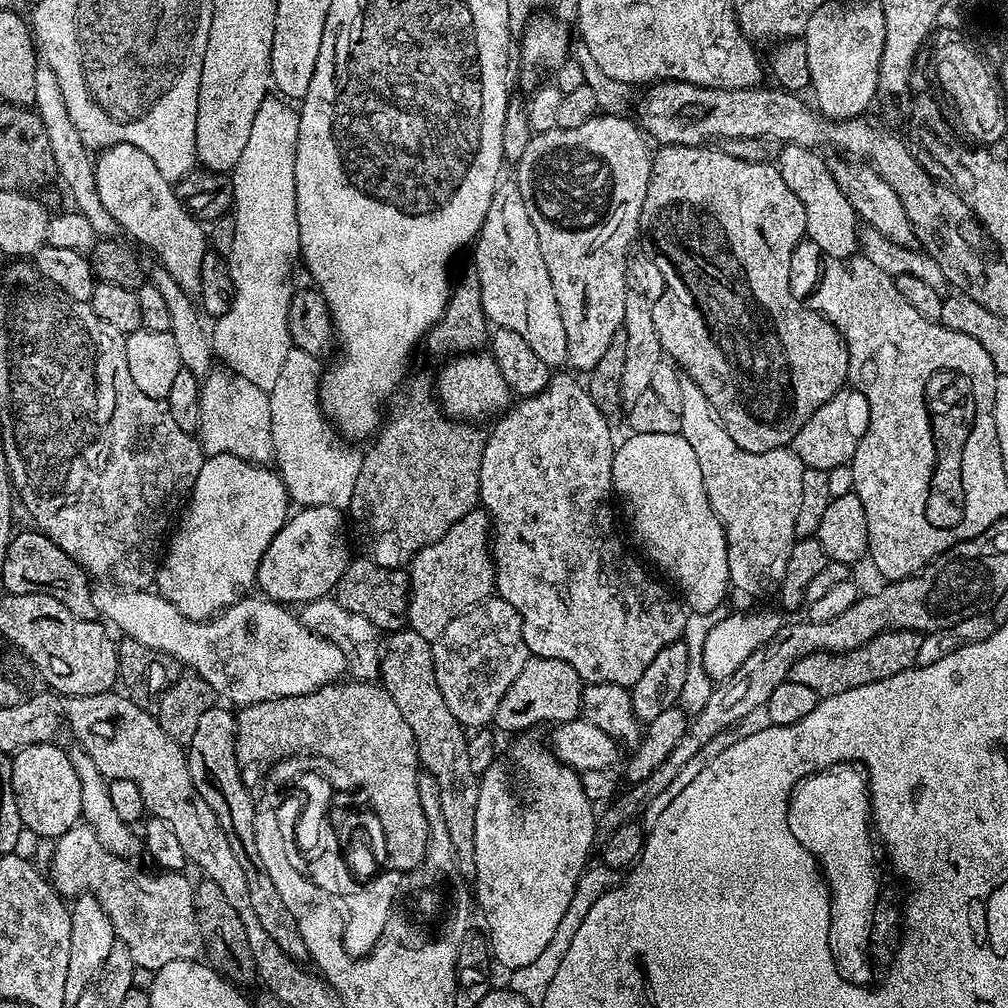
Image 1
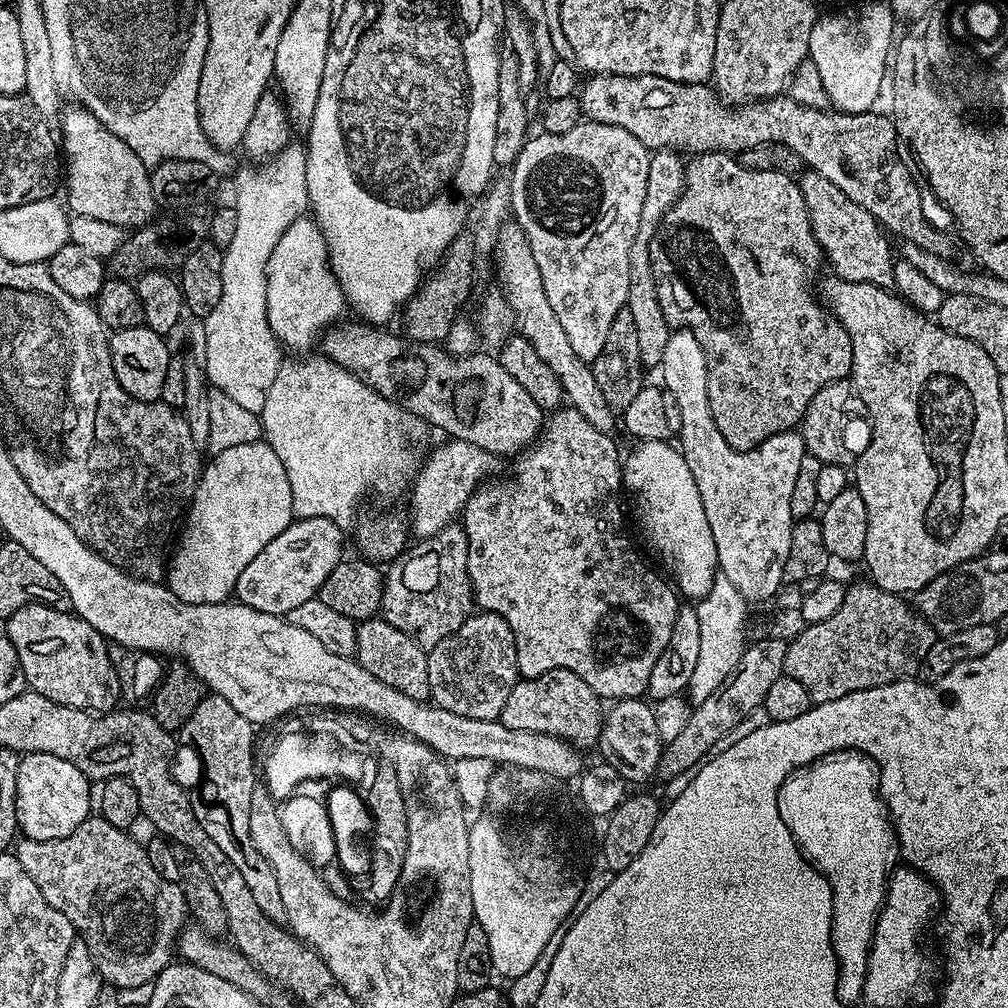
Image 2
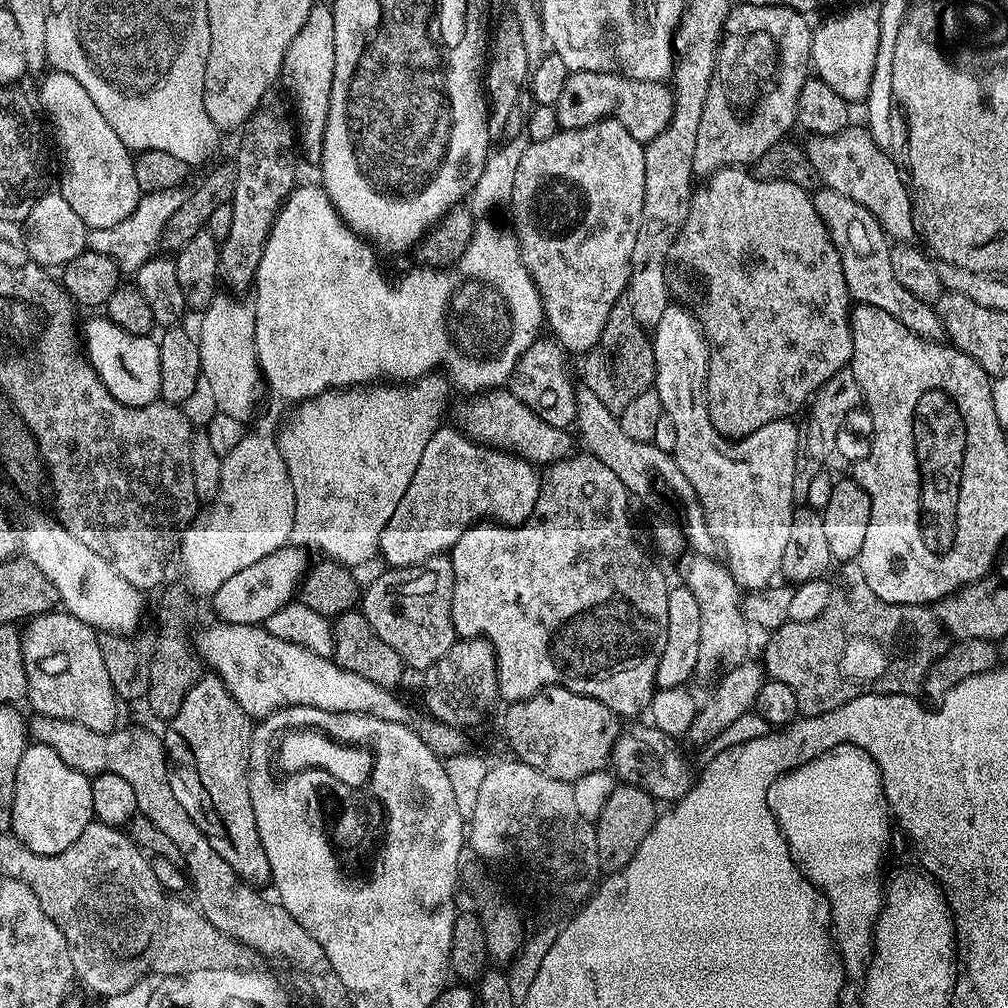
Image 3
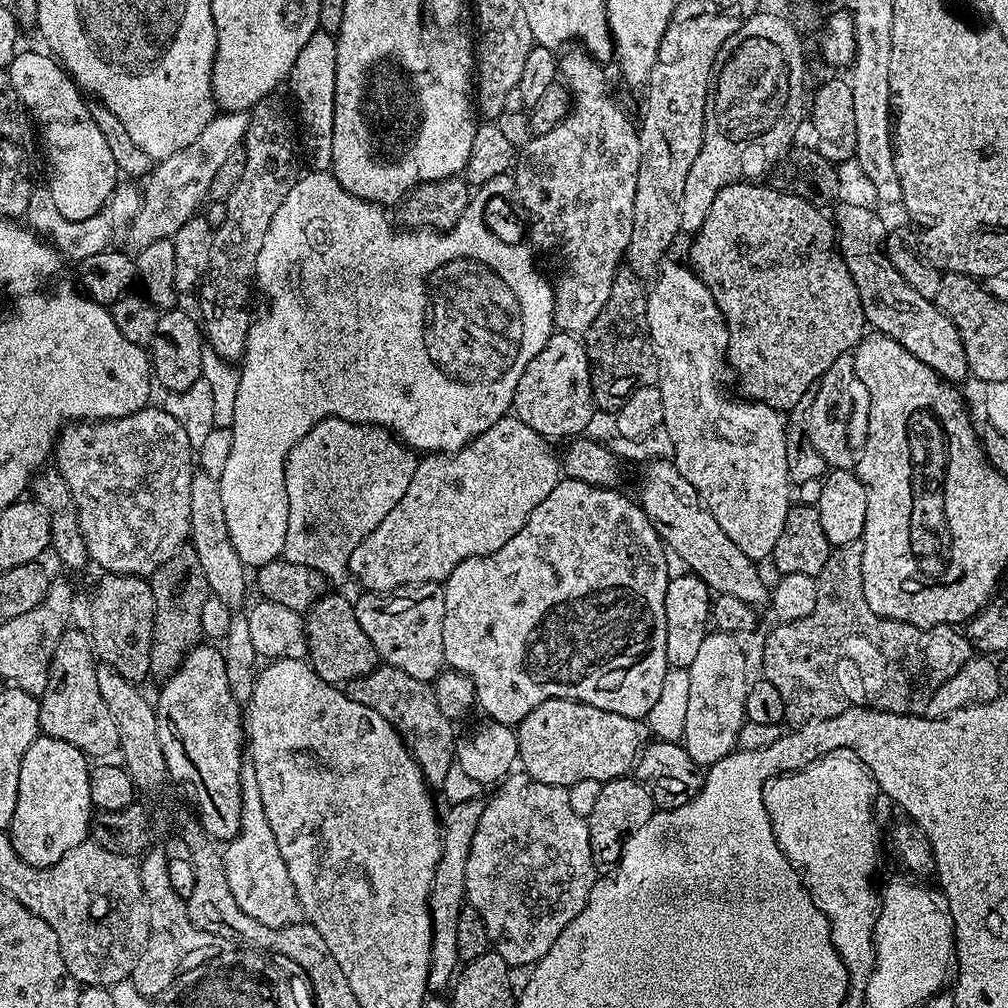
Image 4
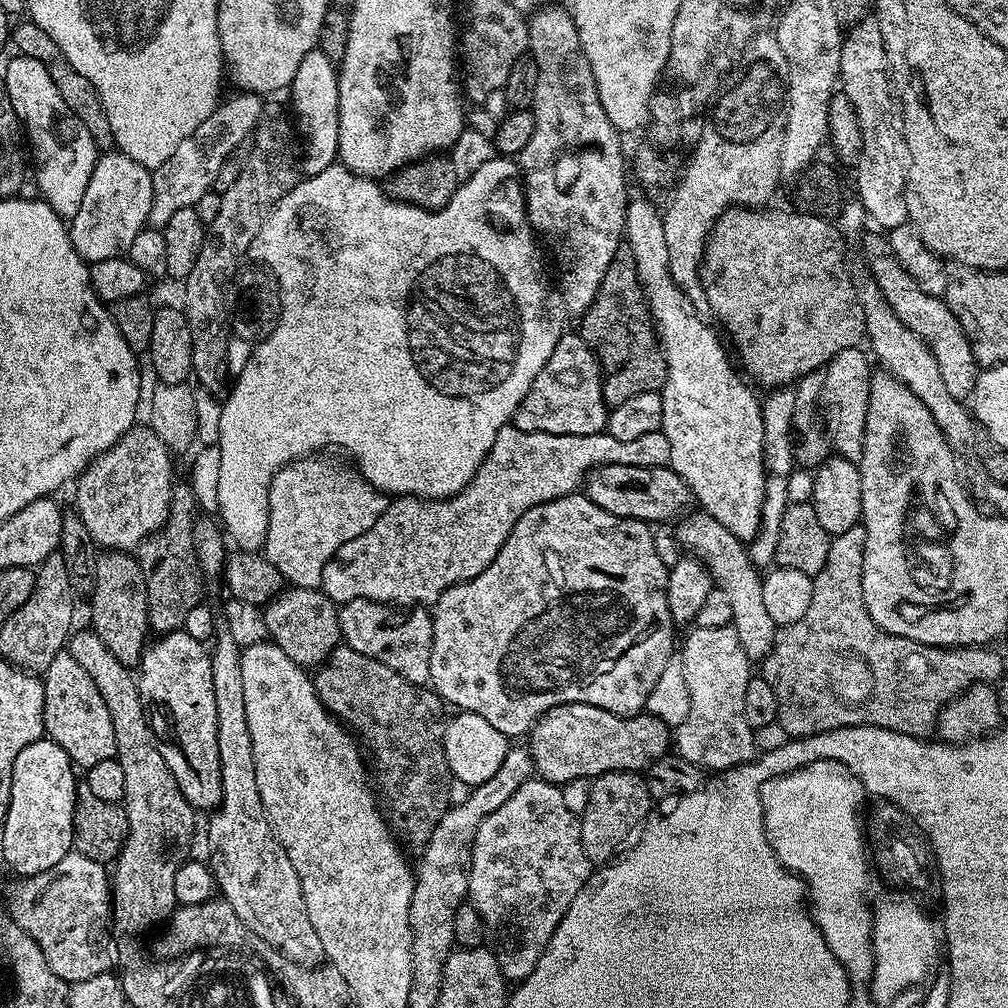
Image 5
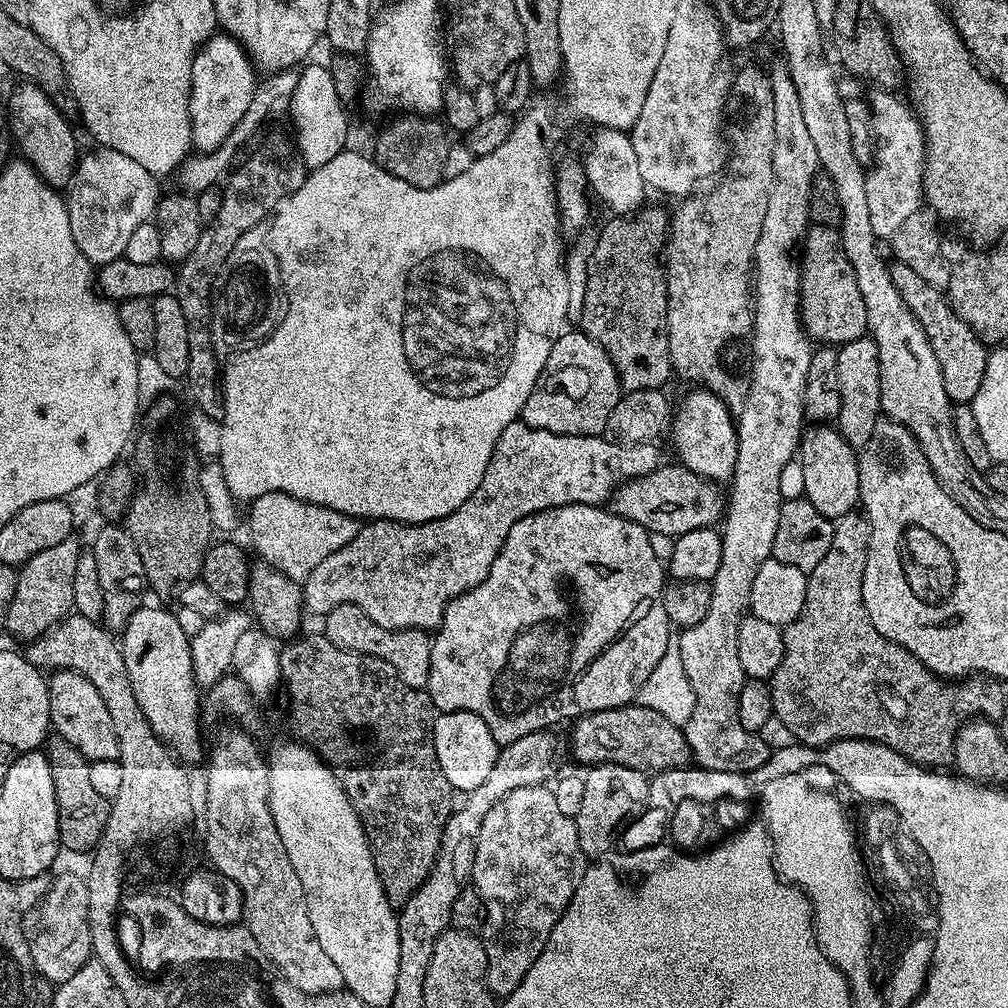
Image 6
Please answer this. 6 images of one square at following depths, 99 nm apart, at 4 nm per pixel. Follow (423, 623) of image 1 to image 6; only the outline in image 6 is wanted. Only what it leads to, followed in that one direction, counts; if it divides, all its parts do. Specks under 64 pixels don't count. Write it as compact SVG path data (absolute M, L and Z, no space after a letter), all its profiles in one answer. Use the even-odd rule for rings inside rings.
M343 604L330 610L323 617L322 635L331 644L342 650L350 650L358 654L370 654L374 658L382 658L398 670L398 678L406 682L406 686L417 690L427 689L430 678L430 654L432 653L432 636L422 628L383 628L378 626L358 606Z

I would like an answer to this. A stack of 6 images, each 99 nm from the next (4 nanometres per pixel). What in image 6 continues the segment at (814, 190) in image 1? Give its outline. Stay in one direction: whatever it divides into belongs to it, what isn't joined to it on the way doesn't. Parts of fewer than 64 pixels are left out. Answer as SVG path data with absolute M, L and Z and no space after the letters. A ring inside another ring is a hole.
M896 262L891 265L894 286L898 286L898 294L902 294L902 302L910 306L914 318L926 330L930 338L930 346L934 350L934 358L942 366L942 382L946 386L946 394L952 399L953 405L971 405L974 394L978 394L978 386L982 386L982 374L986 374L986 362L988 361L989 349L954 314L954 310L948 304L948 297L941 289L930 286L910 266Z

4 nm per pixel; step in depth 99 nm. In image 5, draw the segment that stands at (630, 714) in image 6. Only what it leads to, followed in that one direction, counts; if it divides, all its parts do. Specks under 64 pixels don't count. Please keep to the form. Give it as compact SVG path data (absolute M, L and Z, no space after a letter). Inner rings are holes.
M559 704L541 716L533 726L530 739L532 767L539 779L561 786L572 779L595 778L607 772L639 773L649 765L669 755L670 729L658 718L647 714L619 716L589 704Z

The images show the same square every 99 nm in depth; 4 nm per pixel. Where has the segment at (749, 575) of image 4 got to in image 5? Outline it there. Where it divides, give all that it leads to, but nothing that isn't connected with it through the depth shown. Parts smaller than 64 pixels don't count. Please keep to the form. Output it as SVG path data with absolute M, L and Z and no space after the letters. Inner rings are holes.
M703 510L689 511L675 528L674 535L679 547L708 567L713 585L724 591L730 600L733 611L730 626L738 634L738 642L742 642L742 650L746 650L749 661L762 662L774 646L778 626L766 611L762 599L762 572L749 559L745 543L734 534L730 534L730 530L722 526L722 522L718 522Z

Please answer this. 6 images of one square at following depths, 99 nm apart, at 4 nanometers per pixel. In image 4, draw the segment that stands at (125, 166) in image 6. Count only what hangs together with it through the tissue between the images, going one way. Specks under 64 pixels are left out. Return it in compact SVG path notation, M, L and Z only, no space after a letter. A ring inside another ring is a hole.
M121 183L112 191L112 196L108 199L108 203L105 204L98 214L94 214L85 220L67 220L66 218L62 218L62 214L58 214L52 197L48 195L47 191L33 191L26 213L27 227L31 228L33 232L39 234L41 237L51 241L57 252L63 254L65 257L73 256L73 261L79 262L90 258L90 254L98 254L105 251L111 245L108 243L115 238L116 231L119 228L120 231L127 229L140 209L142 199L141 189L137 185L136 188L132 185L135 183L124 183Z

